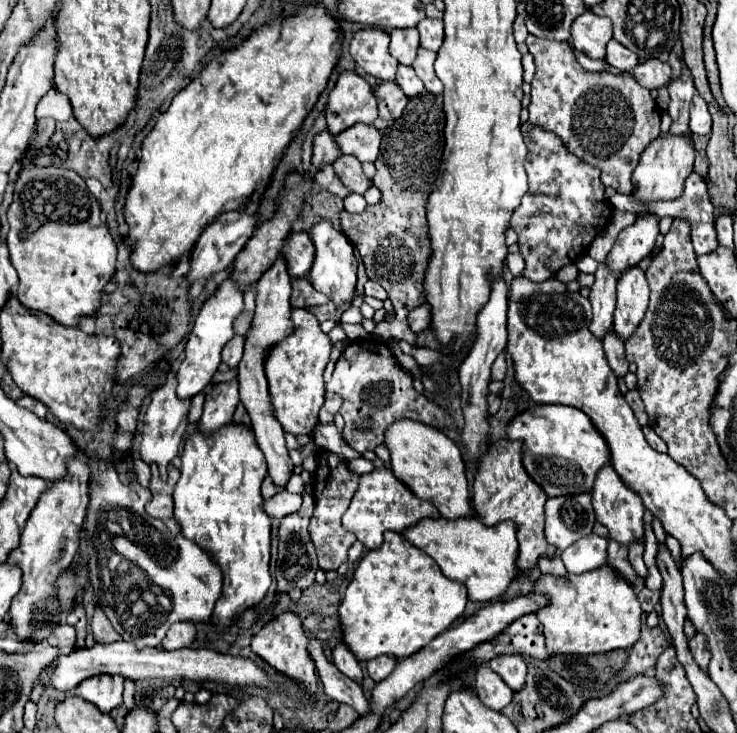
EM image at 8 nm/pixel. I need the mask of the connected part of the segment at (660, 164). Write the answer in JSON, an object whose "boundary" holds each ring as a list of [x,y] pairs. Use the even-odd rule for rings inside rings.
{"boundary":[[[670,131],[652,139],[640,155],[640,161],[634,169],[634,197],[640,201],[658,201],[658,199],[676,199],[684,189],[684,179],[692,173],[694,167],[694,139],[690,135],[674,135]]]}

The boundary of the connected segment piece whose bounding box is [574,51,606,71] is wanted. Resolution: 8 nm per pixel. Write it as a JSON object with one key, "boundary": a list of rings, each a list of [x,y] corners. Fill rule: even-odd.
{"boundary":[[[576,51],[574,55],[576,55],[578,63],[580,63],[582,67],[586,67],[588,71],[600,71],[600,69],[606,69],[606,67],[604,67],[604,61],[592,61],[592,59],[588,59],[584,53],[580,53],[580,51]]]}

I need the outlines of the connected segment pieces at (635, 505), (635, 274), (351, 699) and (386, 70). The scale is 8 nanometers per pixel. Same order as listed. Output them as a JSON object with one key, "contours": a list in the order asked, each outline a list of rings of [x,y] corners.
{"contours":[[[[606,465],[600,469],[596,483],[594,483],[594,491],[592,491],[592,505],[596,511],[596,519],[608,529],[608,535],[612,541],[616,541],[624,547],[642,543],[642,539],[644,539],[644,511],[646,511],[644,503],[638,493],[634,493],[632,489],[626,487],[626,483],[616,475],[612,465]]],[[[636,265],[622,271],[618,279],[618,299],[614,311],[614,331],[628,339],[634,327],[642,321],[650,301],[650,287],[646,273]]],[[[310,639],[308,651],[316,663],[316,669],[318,669],[326,695],[338,703],[348,703],[350,707],[354,707],[358,711],[358,715],[368,715],[372,709],[370,709],[368,699],[362,693],[362,687],[358,683],[354,683],[352,679],[348,679],[346,675],[342,675],[334,663],[326,661],[326,657],[322,653],[322,643],[318,639]]],[[[360,29],[350,43],[350,55],[356,61],[356,67],[376,79],[392,81],[398,61],[388,53],[388,43],[390,35],[386,31]]]]}

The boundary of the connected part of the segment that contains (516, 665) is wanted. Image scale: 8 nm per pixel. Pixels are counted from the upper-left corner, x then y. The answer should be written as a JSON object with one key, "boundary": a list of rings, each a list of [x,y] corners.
{"boundary":[[[498,655],[488,667],[496,671],[512,691],[518,691],[526,683],[526,661],[520,655]]]}

